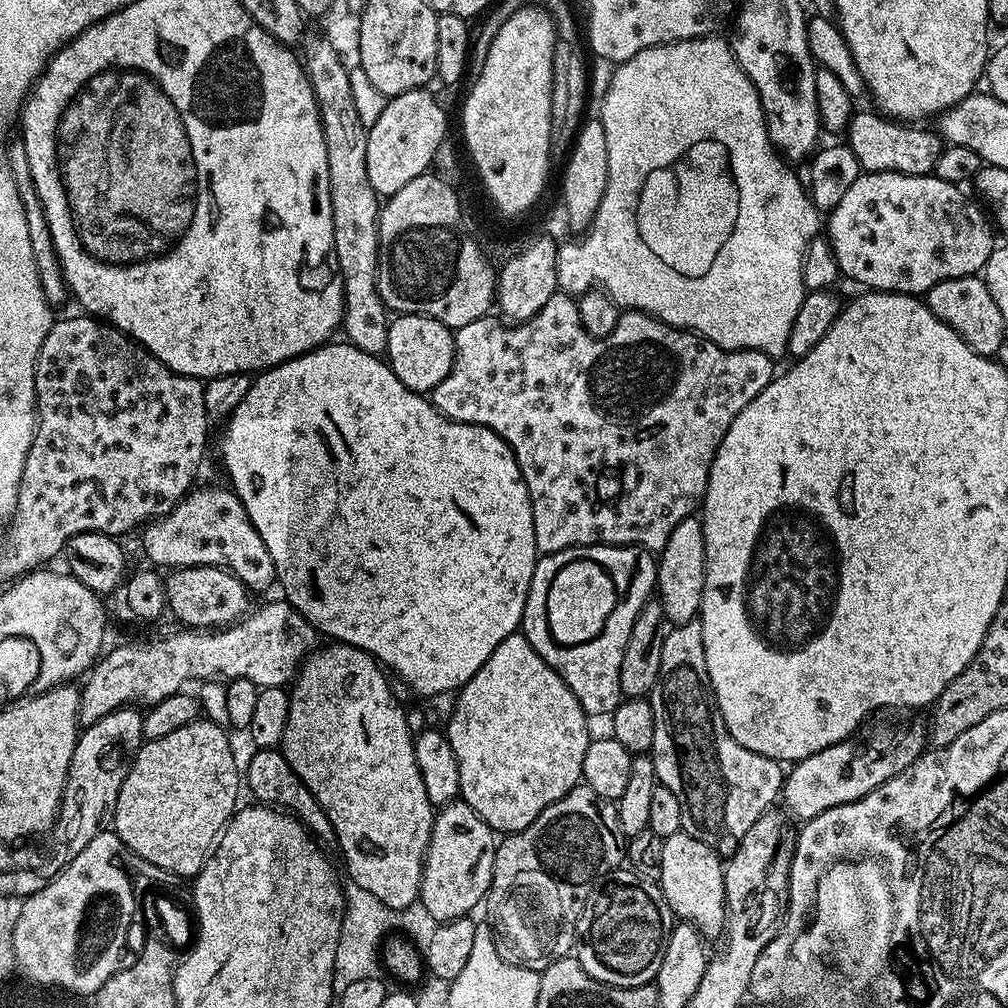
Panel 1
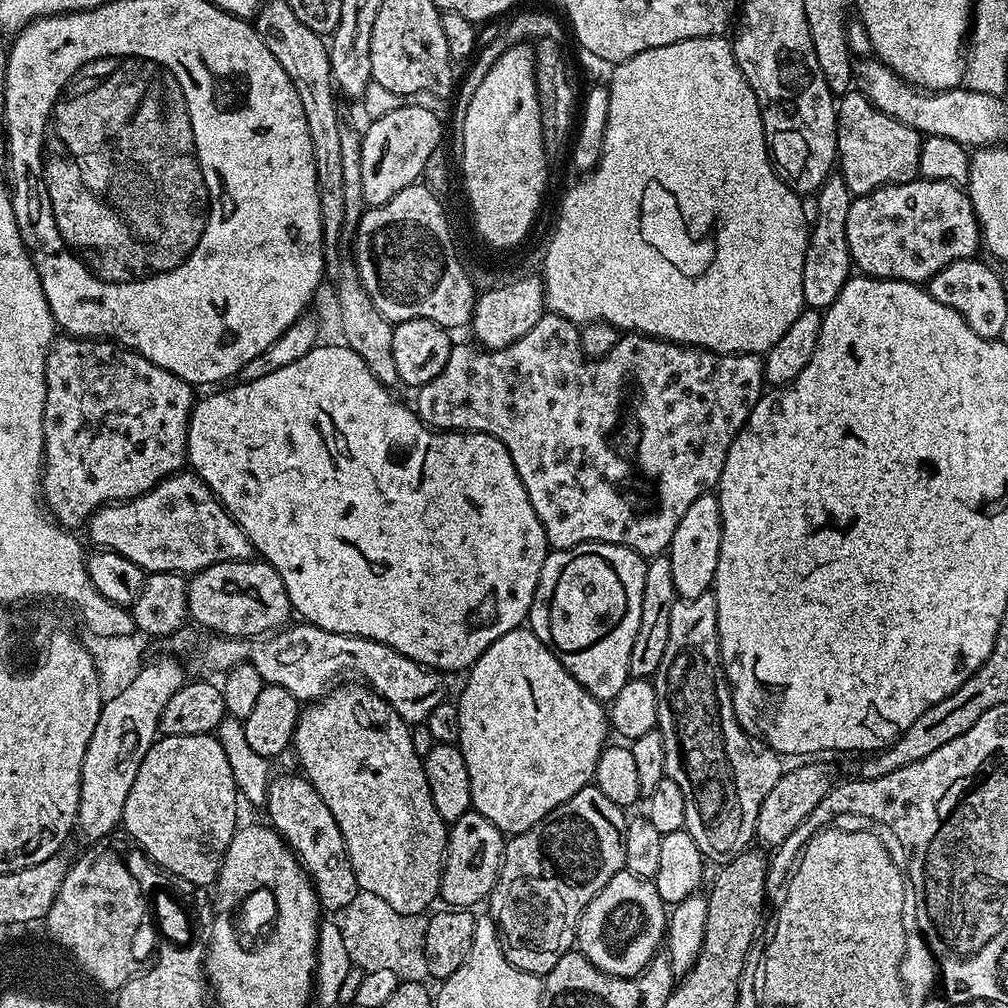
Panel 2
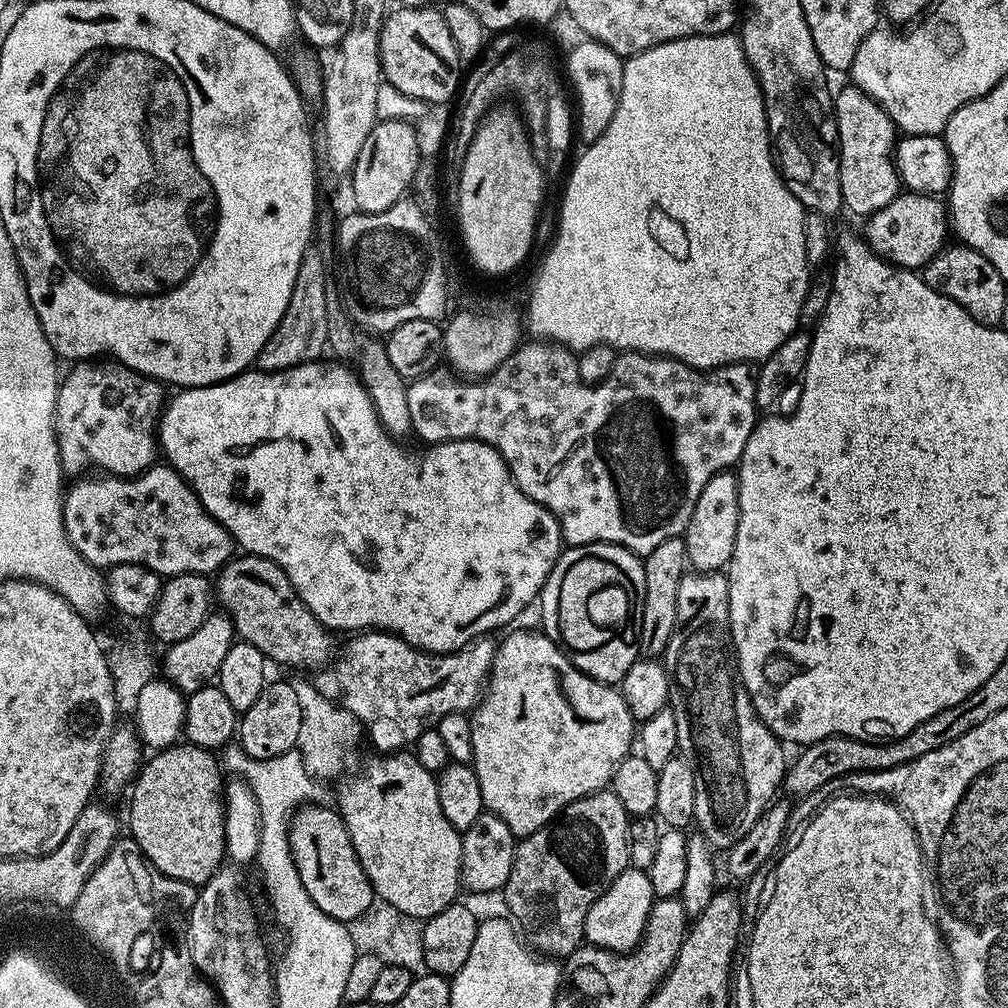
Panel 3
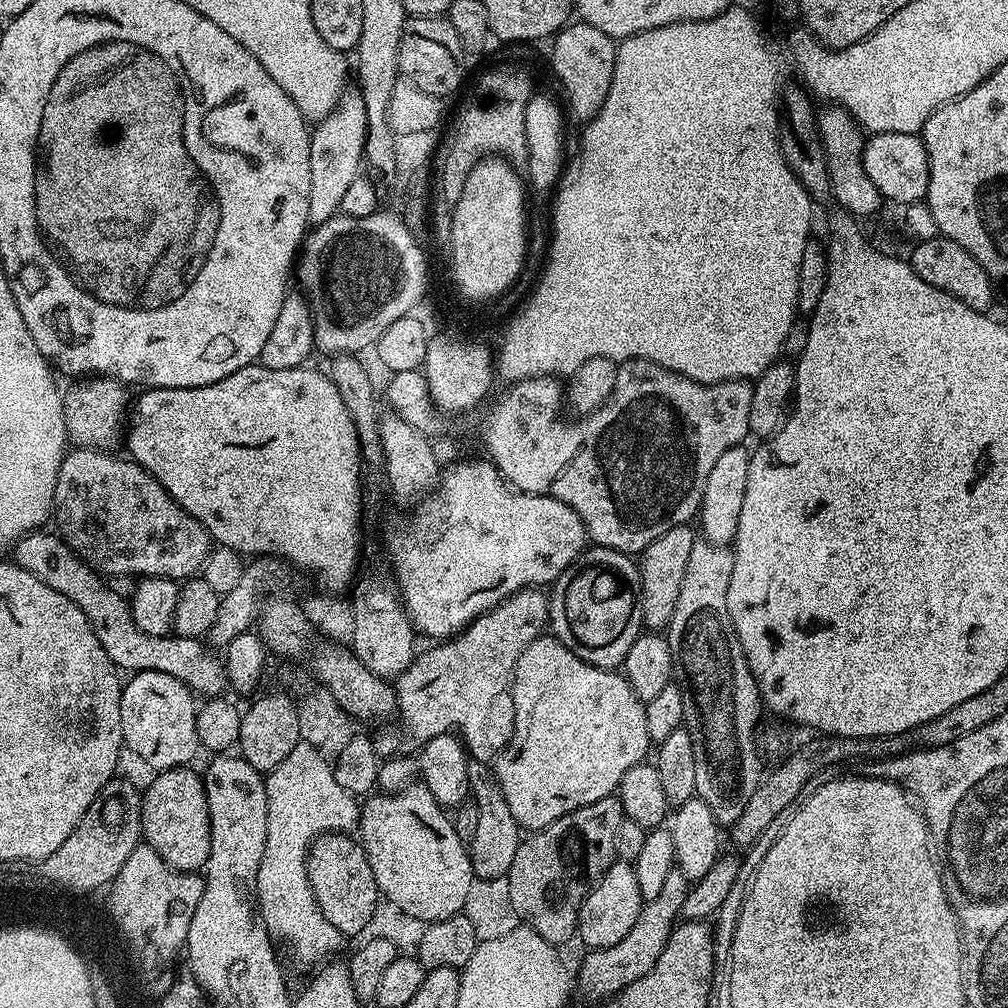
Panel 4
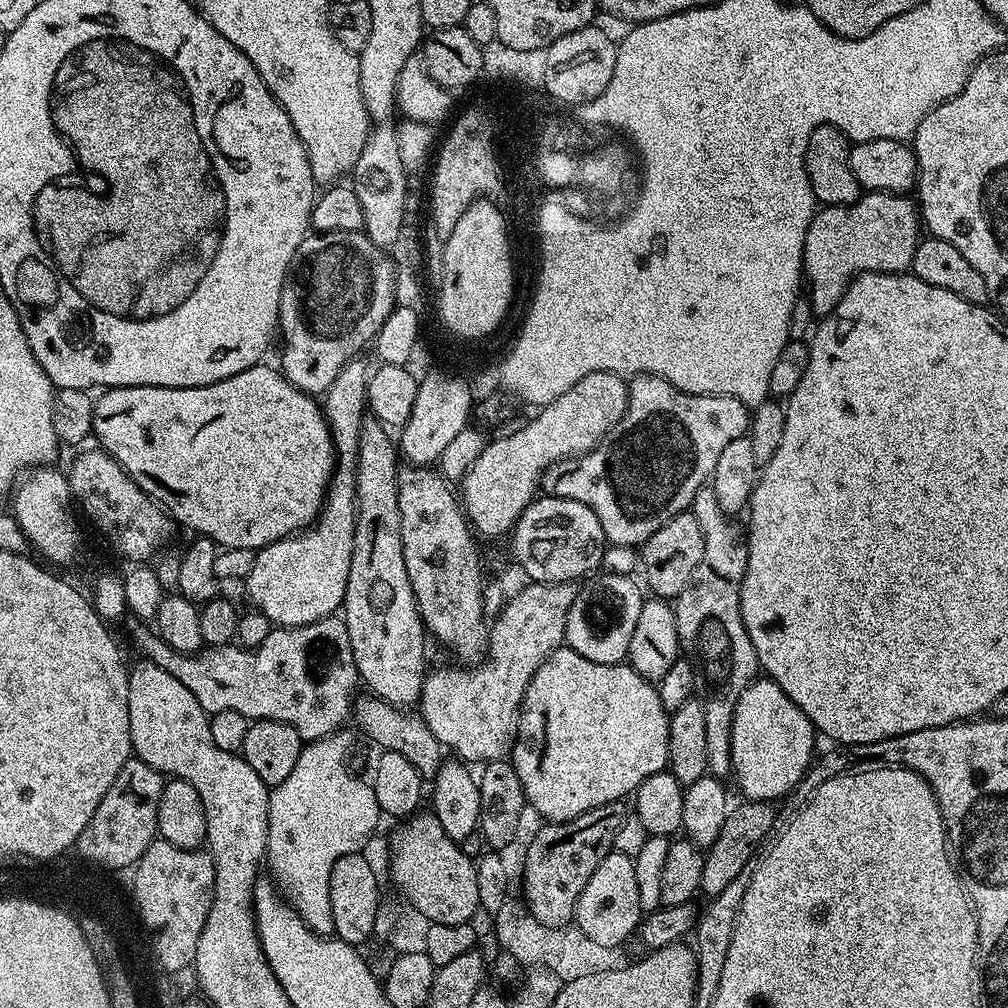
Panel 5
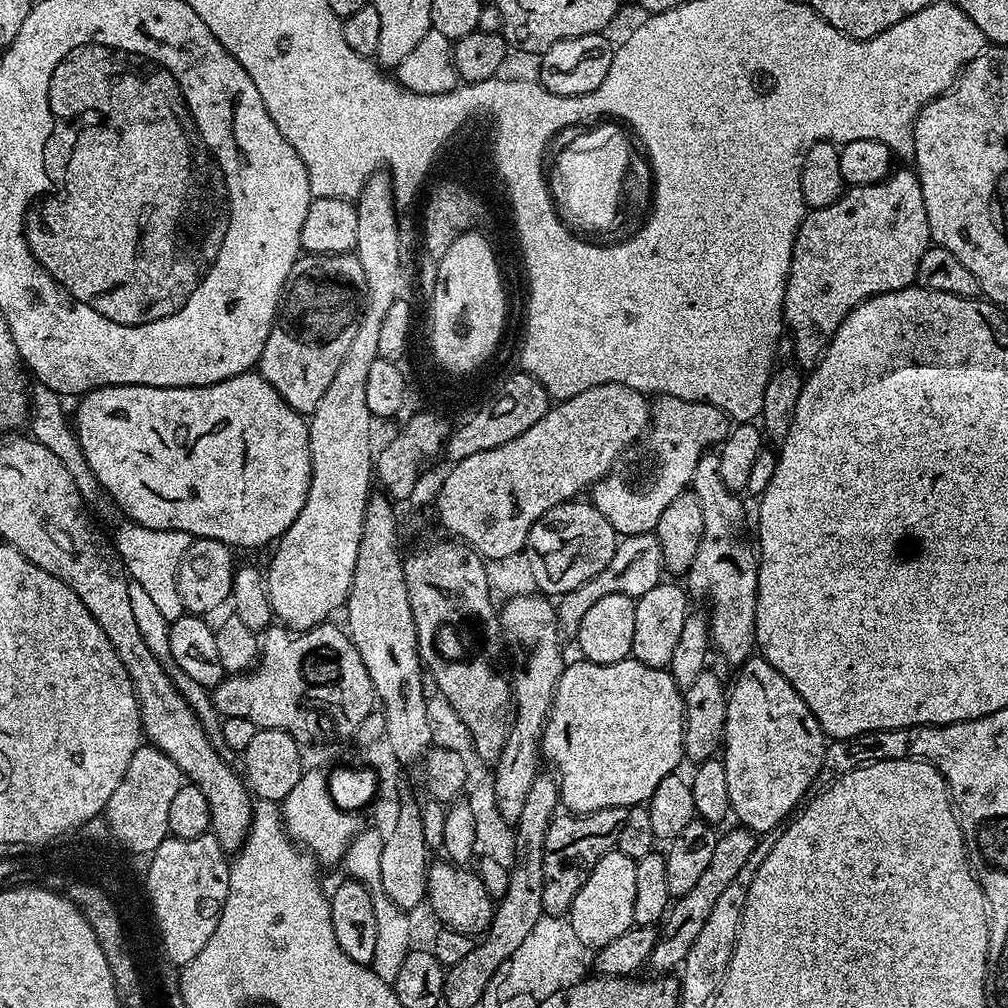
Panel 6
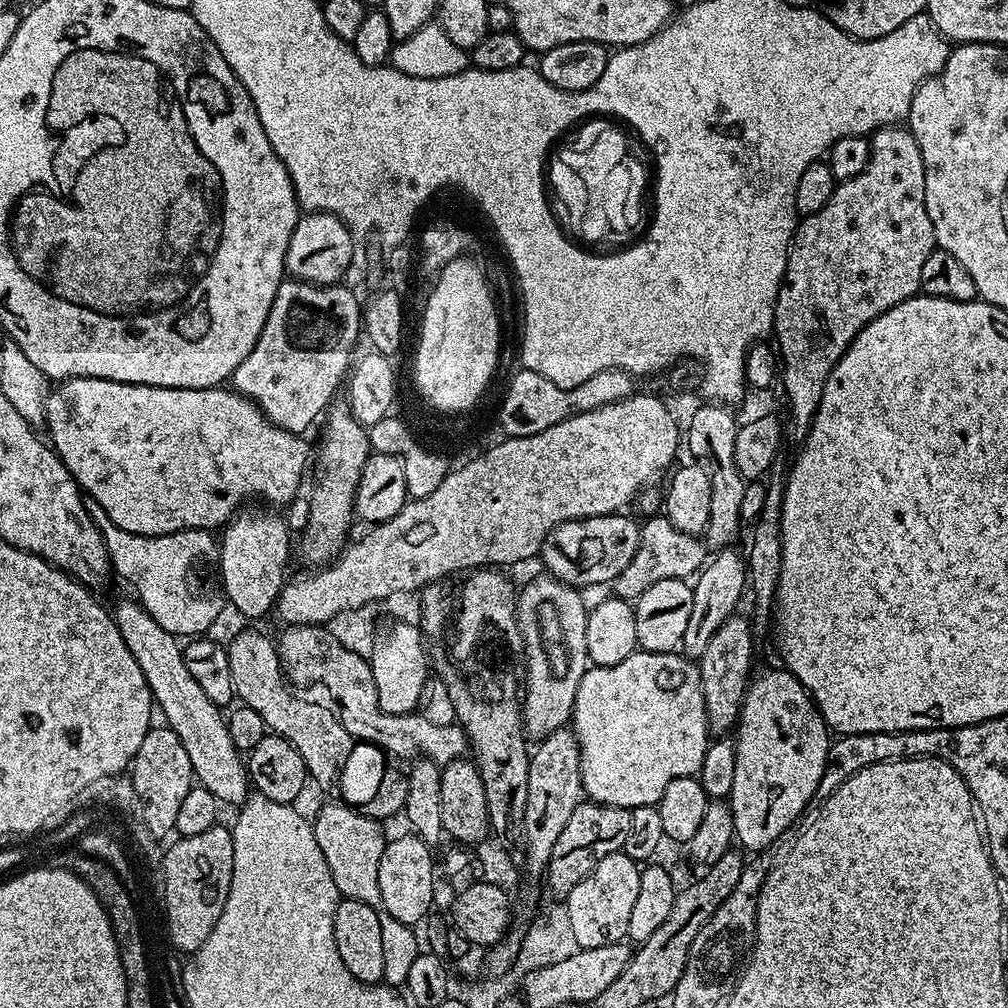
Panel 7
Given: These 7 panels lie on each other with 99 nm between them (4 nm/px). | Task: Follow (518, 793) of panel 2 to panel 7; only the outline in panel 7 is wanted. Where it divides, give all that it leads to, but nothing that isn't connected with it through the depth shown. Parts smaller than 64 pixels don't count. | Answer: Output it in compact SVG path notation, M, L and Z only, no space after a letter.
M643 650L632 652L626 658L622 658L622 662L618 662L609 668L589 667L588 673L582 678L582 682L578 682L578 694L574 698L574 710L572 711L570 727L580 747L582 786L584 787L585 797L589 801L630 809L638 806L659 805L662 798L662 790L666 790L666 786L670 786L670 782L674 782L674 778L696 776L702 766L702 758L706 758L710 737L708 734L708 723L706 722L706 704L702 698L699 667L679 651L646 652Z

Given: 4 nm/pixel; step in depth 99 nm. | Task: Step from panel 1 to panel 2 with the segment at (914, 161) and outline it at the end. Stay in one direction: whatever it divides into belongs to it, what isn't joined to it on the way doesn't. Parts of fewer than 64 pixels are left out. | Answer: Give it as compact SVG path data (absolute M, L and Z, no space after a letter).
M855 90L839 97L836 105L836 154L838 175L846 182L853 197L865 196L888 184L905 184L920 176L921 133L902 126L890 114L882 114Z

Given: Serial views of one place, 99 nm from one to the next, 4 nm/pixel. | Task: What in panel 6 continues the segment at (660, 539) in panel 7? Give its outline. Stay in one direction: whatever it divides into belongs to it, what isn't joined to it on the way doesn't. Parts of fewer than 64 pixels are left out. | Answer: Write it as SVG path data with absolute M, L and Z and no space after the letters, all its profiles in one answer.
M643 532L637 536L623 537L616 545L614 558L590 582L582 582L574 591L566 593L558 604L558 619L563 631L574 634L579 630L582 618L586 618L586 610L598 602L598 598L606 598L606 594L626 594L633 598L638 598L646 594L646 590L654 590L654 586L662 583L665 575L664 559L662 558L662 546L658 538L652 532Z

